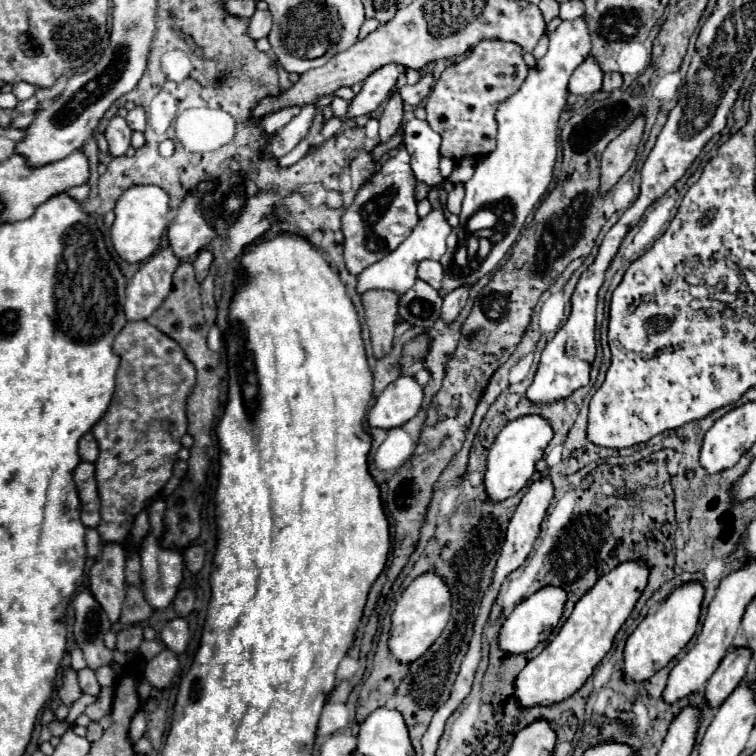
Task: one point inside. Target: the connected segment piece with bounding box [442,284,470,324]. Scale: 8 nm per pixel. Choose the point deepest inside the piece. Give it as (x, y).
(454, 302)

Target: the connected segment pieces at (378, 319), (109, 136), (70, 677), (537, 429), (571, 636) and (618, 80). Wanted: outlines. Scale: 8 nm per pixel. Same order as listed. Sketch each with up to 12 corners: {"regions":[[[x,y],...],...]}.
{"regions":[[[398,294],[362,296],[376,358],[392,348]],[[114,116],[106,128],[112,156],[130,148],[132,130],[122,116]],[[68,670],[60,700],[70,706],[80,694],[76,670]],[[540,414],[508,422],[488,452],[488,496],[532,478],[554,430]],[[646,560],[622,562],[576,602],[520,672],[528,708],[588,680],[646,588]],[[620,72],[604,74],[604,92],[614,92],[622,86]]]}

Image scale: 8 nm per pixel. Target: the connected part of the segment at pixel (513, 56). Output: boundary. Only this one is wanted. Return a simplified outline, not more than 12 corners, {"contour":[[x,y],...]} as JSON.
{"contour":[[482,40],[442,72],[424,106],[442,156],[496,148],[496,104],[528,66]]}

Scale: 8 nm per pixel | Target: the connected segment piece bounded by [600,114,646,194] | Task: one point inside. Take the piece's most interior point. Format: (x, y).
(620, 153)

